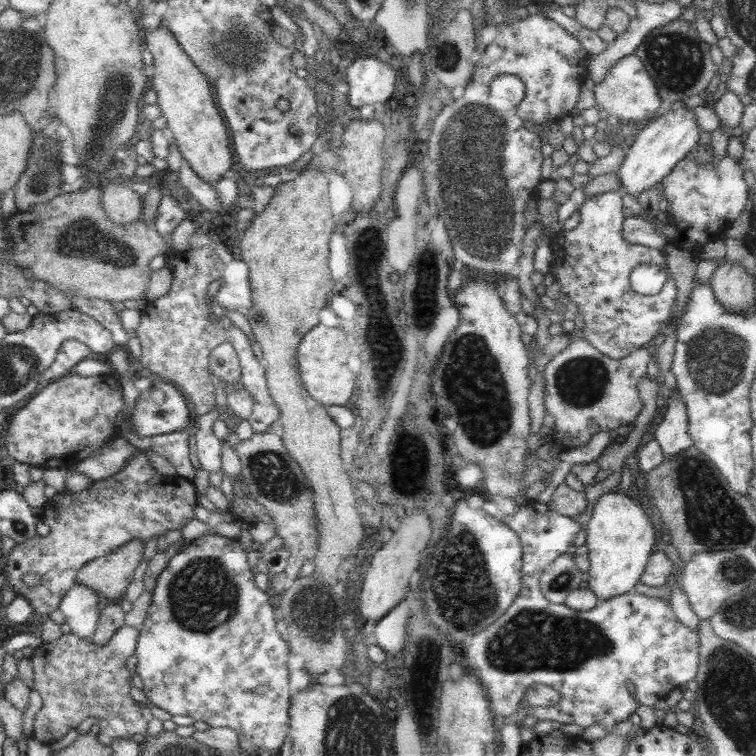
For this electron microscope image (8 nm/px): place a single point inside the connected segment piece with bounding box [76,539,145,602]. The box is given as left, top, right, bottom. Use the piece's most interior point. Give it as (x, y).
(110, 575)

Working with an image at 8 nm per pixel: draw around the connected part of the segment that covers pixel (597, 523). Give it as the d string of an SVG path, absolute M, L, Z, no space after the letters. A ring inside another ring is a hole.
M605 493L598 498L588 524L586 524L587 537L584 547L588 550L588 569L585 575L585 585L594 592L596 598L608 600L614 596L633 592L634 586L640 583L640 576L648 564L650 553L657 549L654 545L655 531L652 522L642 510L642 507L634 502L628 494Z

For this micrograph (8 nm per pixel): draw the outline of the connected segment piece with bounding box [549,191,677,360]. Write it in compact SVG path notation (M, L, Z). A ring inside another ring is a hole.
M621 191L604 192L591 200L585 200L578 210L582 221L574 230L562 228L551 239L556 260L549 272L568 295L570 302L576 303L585 322L584 337L603 355L621 359L632 351L651 346L659 333L667 330L675 310L677 289L674 277L661 249L629 244L622 239L624 223L623 194ZM642 264L658 264L666 268L668 280L661 292L642 295L630 286L632 270Z

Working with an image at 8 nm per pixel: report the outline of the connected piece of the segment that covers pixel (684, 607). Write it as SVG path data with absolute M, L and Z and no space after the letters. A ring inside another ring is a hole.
M674 566L672 567L672 573L668 575L665 584L670 586L670 600L672 610L678 617L678 620L685 624L689 629L698 632L699 630L699 618L694 614L693 608L690 606L688 596L683 591L680 585L680 578L683 578L684 567Z

